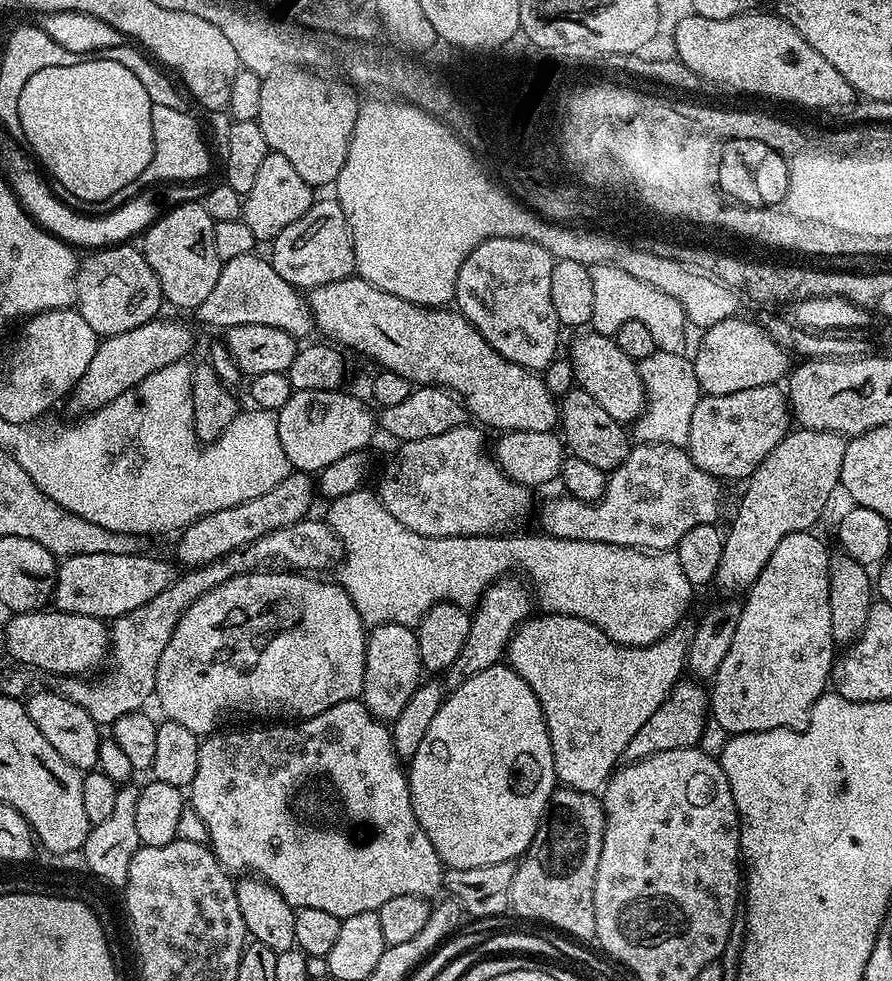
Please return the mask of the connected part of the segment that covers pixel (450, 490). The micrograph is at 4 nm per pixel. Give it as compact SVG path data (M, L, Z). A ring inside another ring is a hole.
M465 422L446 434L434 434L434 438L406 440L399 445L396 457L384 468L378 495L380 501L414 534L423 536L494 536L508 534L515 524L533 515L533 493L524 484L514 482L496 463L493 453L484 445L485 433L479 427Z

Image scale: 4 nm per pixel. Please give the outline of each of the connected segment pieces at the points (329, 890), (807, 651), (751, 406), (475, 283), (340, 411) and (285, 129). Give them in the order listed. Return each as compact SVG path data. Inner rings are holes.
M359 699L338 702L338 706L314 718L291 723L285 728L248 728L245 732L220 730L201 739L198 770L194 774L194 782L190 785L190 807L205 823L208 831L207 843L222 867L232 874L244 872L240 874L251 874L259 878L269 888L282 894L282 898L286 898L286 902L295 909L326 910L329 914L341 918L363 912L376 912L382 902L390 902L390 898L398 898L398 894L432 898L444 884L446 869L438 858L438 850L434 850L430 838L426 838L426 830L422 830L422 826L418 826L418 818L414 818L406 768L392 745L389 725L371 716L368 707Z
M815 531L791 532L778 542L778 547L774 549L774 554L770 554L770 562L758 574L758 578L752 583L751 588L747 589L746 597L748 601L743 601L740 617L736 620L737 629L734 631L734 640L727 651L726 658L718 667L717 674L710 684L710 716L719 725L724 726L726 731L733 736L746 734L747 732L765 732L766 730L778 730L779 728L789 728L795 732L800 732L810 722L810 714L814 702L822 695L830 684L832 665L838 656L838 645L832 636L830 626L830 578L828 577L828 562L830 551L822 541L816 537Z
M779 383L738 390L737 393L701 395L690 421L686 451L706 474L721 482L747 481L758 466L790 431L790 405Z
M490 238L482 242L462 262L458 270L455 307L476 327L478 334L510 362L523 368L543 370L557 359L556 347L560 344L562 325L554 314L554 302L550 298L550 274L554 258L542 246L522 238Z
M293 391L284 407L277 412L278 436L281 439L283 453L286 454L289 465L297 471L316 474L327 466L346 457L352 452L363 451L376 431L376 416L358 399L344 394L344 391Z
M292 67L263 77L258 123L262 134L266 134L269 149L287 158L300 177L306 178L313 189L320 190L323 184L335 185L346 162L360 106L356 92L343 79L329 78L307 68Z

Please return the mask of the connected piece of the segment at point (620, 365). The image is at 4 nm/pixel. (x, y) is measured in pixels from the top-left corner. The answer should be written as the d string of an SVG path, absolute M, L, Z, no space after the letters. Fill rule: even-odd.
M591 330L581 331L572 340L572 375L582 391L590 394L618 423L628 426L644 411L644 387L637 361L618 350L615 339Z

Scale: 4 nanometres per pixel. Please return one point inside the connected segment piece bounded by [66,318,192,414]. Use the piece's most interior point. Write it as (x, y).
(120, 361)

